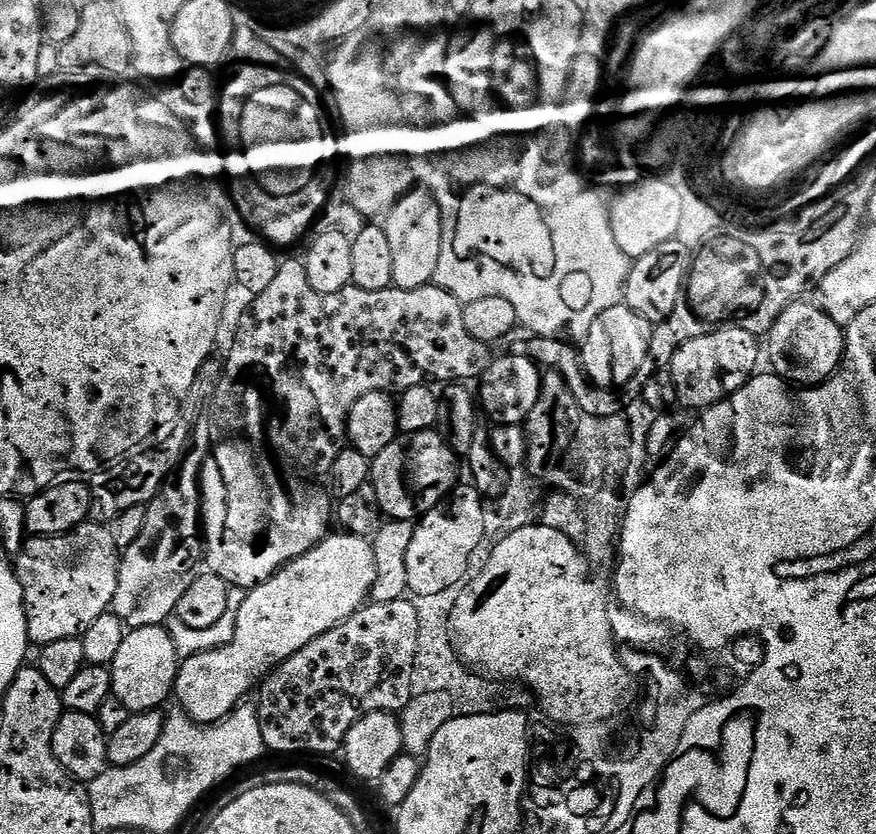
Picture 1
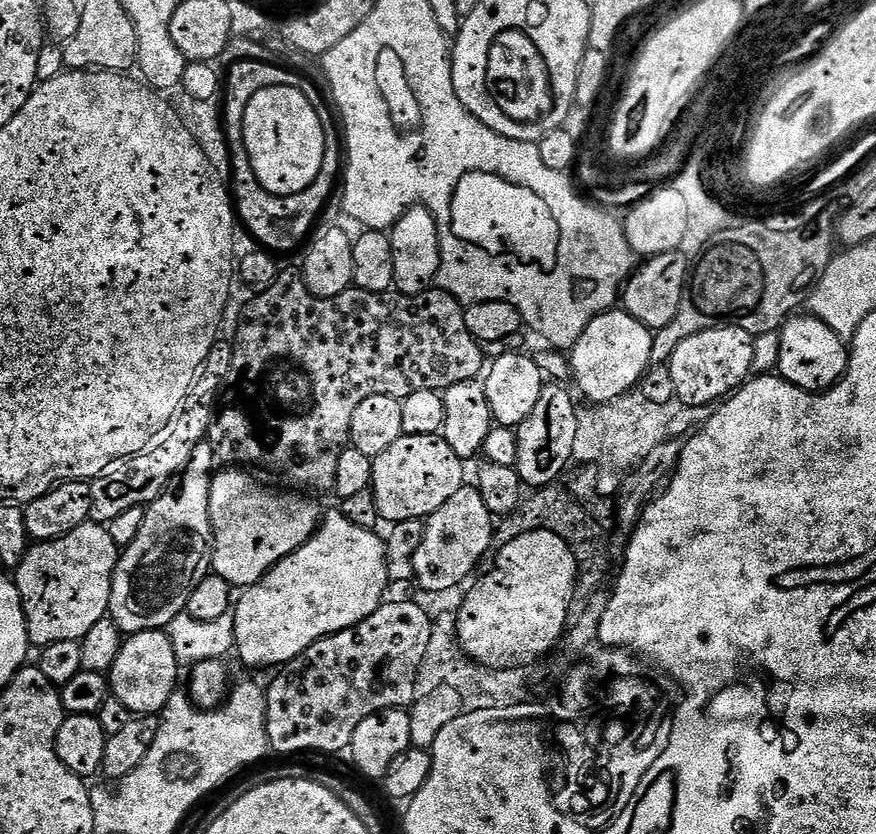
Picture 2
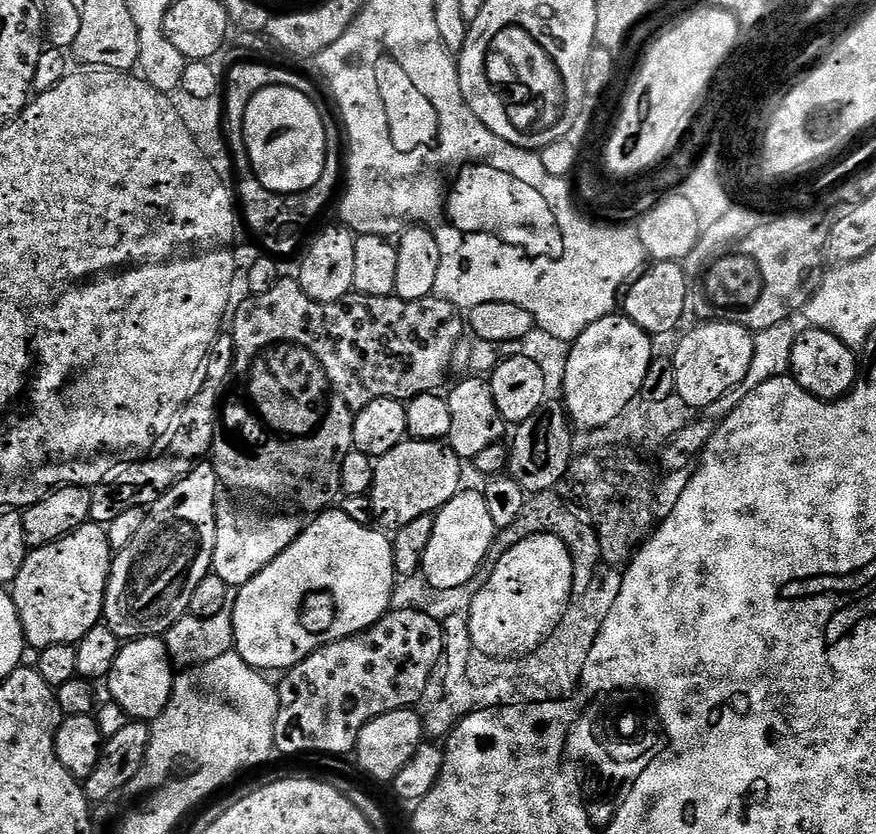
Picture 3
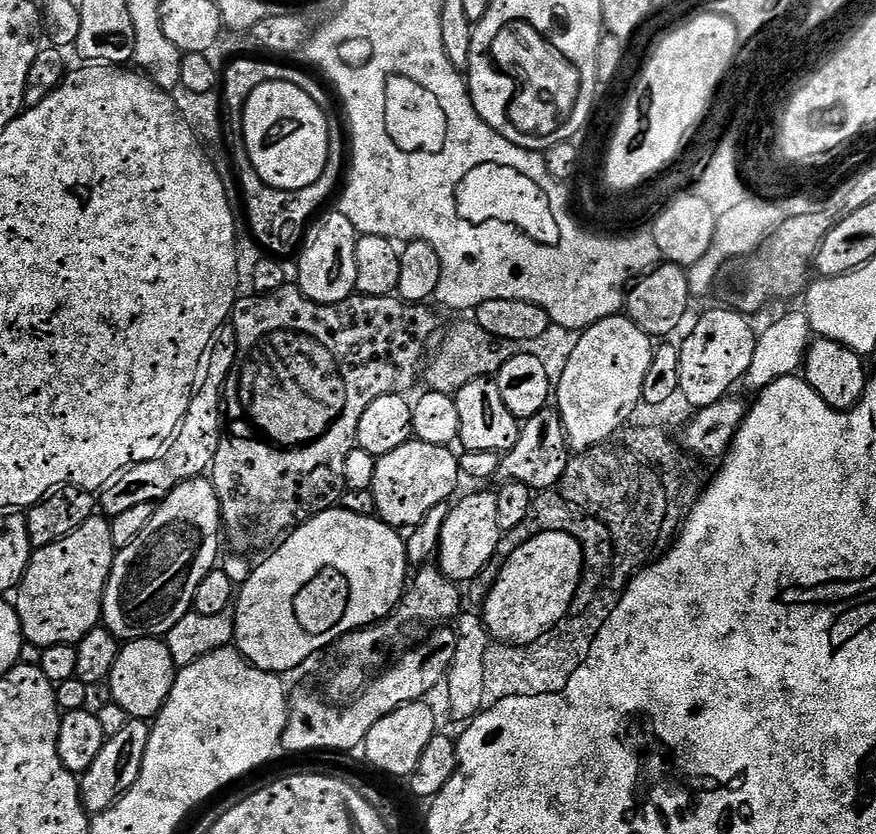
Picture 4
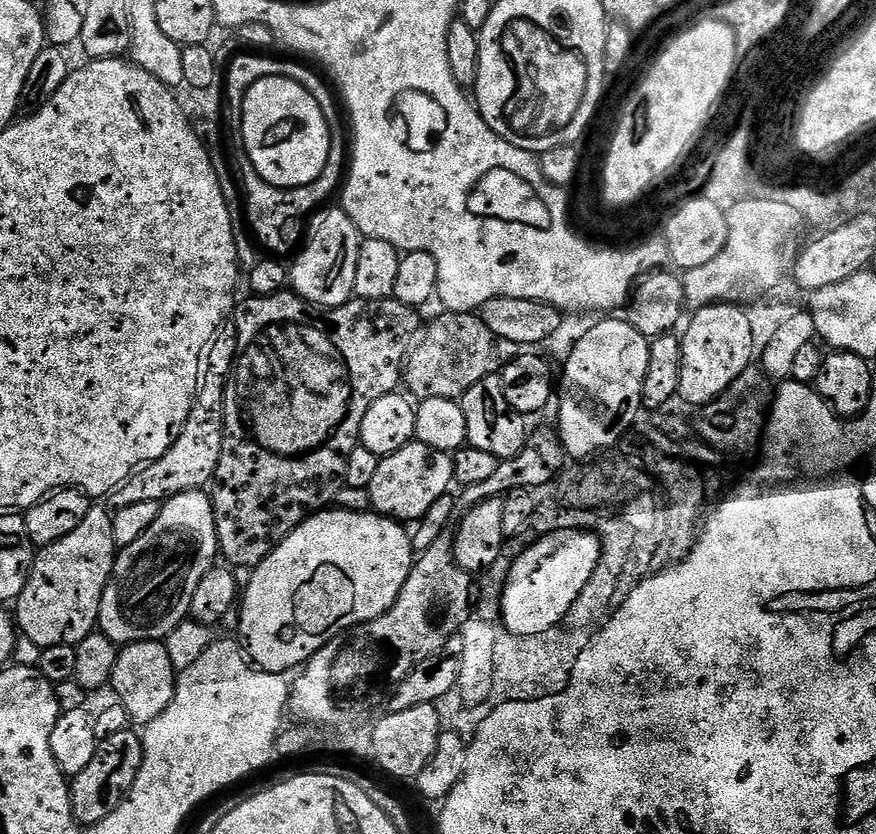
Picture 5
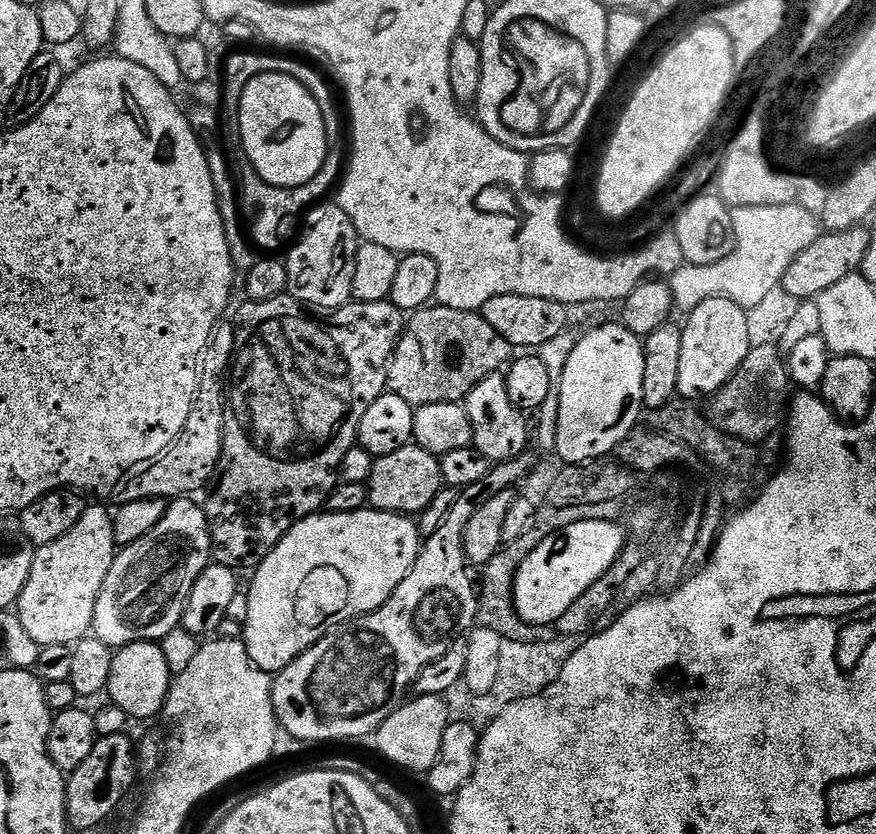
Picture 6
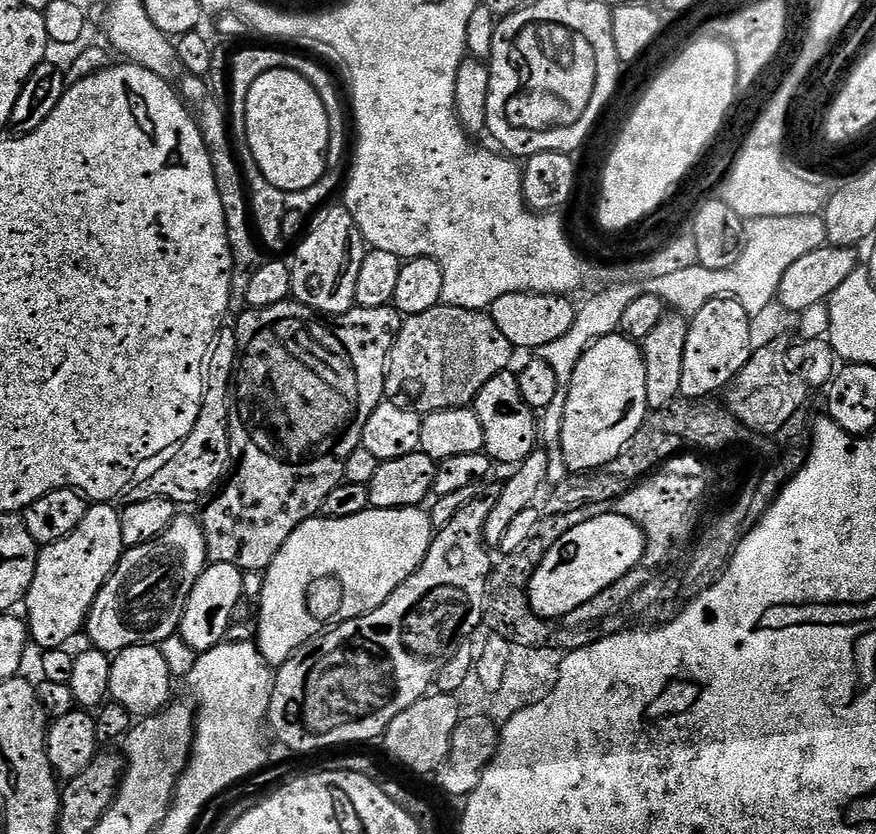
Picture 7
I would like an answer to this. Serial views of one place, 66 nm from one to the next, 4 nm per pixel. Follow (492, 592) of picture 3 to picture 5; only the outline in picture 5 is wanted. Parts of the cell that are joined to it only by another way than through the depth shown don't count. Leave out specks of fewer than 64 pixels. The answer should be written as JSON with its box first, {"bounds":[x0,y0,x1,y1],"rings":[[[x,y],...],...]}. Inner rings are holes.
{"bounds":[500,529,601,637],"rings":[[[562,529],[534,542],[513,562],[512,569],[508,574],[508,582],[504,586],[500,603],[500,620],[503,631],[519,637],[542,634],[543,631],[552,632],[560,613],[564,612],[566,605],[572,603],[572,597],[576,596],[576,592],[579,592],[580,586],[588,578],[588,573],[592,571],[593,564],[600,559],[601,543],[592,532]]]}

